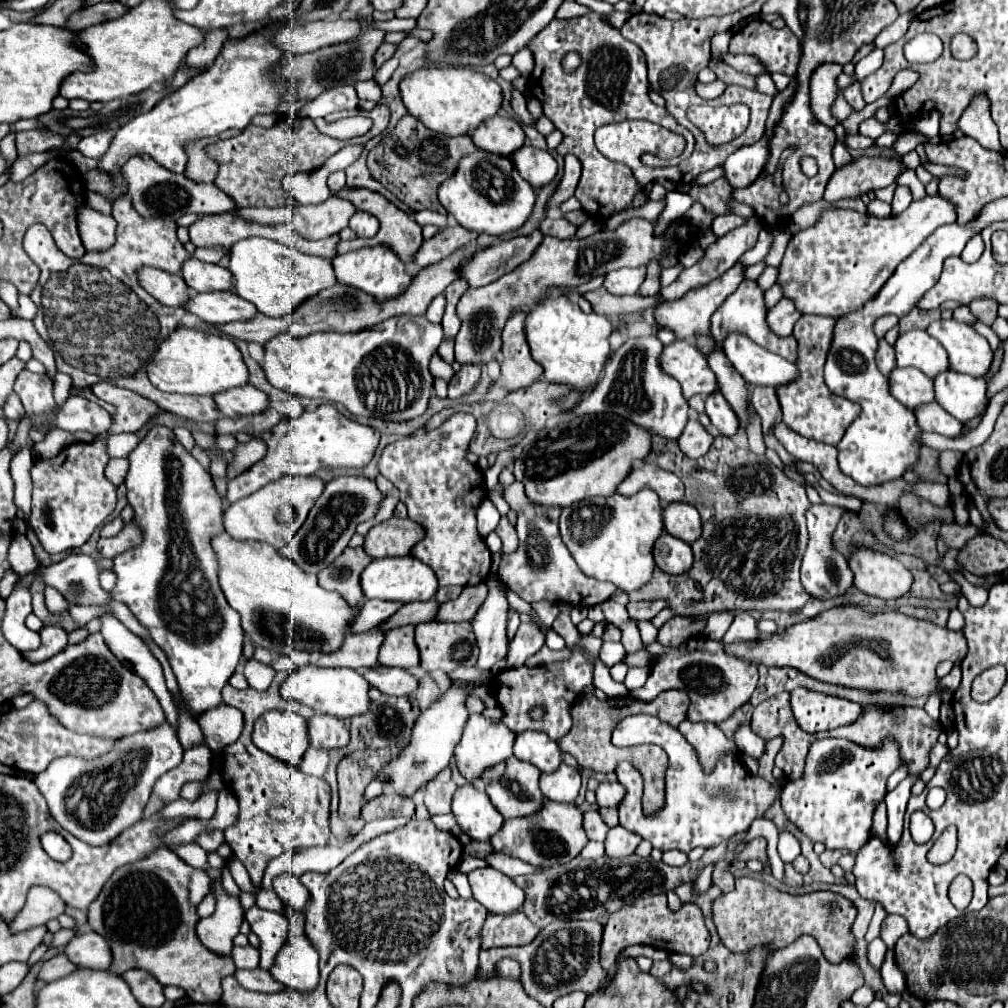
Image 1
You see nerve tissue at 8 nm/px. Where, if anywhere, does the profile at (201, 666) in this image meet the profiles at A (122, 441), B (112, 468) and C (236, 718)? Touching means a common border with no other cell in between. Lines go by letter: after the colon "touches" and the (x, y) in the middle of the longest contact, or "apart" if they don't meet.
A: touches (132, 450)
B: touches (128, 470)
C: touches (209, 709)

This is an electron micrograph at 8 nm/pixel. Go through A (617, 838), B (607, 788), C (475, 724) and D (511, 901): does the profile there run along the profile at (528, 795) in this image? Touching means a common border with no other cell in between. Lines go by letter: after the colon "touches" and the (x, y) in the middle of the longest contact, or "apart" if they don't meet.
A: apart
B: apart
C: touches (495, 765)
D: apart

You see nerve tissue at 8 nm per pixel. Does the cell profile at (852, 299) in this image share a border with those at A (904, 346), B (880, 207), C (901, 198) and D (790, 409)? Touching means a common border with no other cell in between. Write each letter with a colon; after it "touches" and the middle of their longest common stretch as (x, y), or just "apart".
A: apart
B: touches (878, 216)
C: touches (903, 211)
D: touches (822, 314)

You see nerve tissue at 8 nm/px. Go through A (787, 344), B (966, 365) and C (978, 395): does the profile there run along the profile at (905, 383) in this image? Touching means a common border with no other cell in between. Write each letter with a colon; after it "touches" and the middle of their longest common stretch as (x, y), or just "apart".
A: apart
B: apart
C: touches (934, 390)

